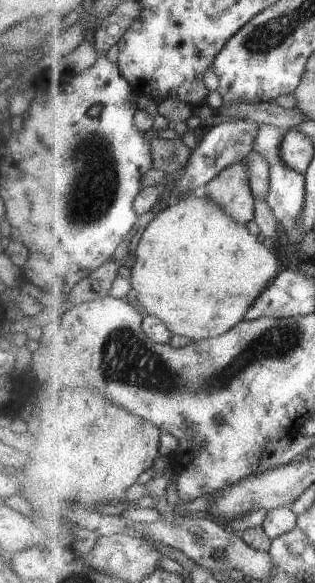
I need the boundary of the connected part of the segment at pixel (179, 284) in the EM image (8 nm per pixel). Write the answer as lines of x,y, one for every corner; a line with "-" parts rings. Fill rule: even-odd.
203,190
157,213
141,233
134,253
129,282
136,291
136,304
145,314
162,319
175,335
195,342
219,337
243,321
255,301
280,274
283,261
274,250
263,245
261,236
255,237
247,225
227,213

